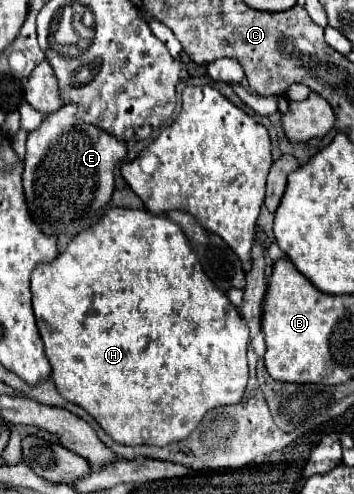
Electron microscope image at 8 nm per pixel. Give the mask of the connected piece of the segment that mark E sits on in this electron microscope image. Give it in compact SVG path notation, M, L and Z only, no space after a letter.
M64 104L60 110L48 114L42 124L28 134L26 140L26 168L24 168L24 194L32 218L44 228L46 234L68 234L76 236L78 232L90 228L96 222L98 212L110 202L114 190L114 166L126 156L126 142L108 134L92 124L82 122L78 116L76 104Z

